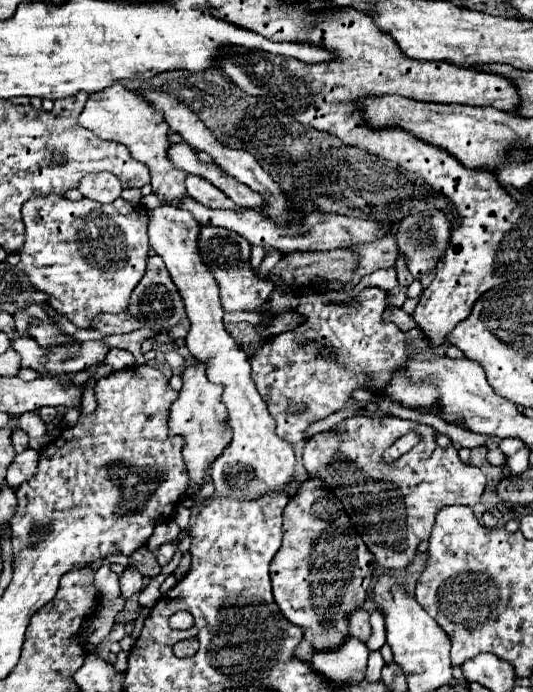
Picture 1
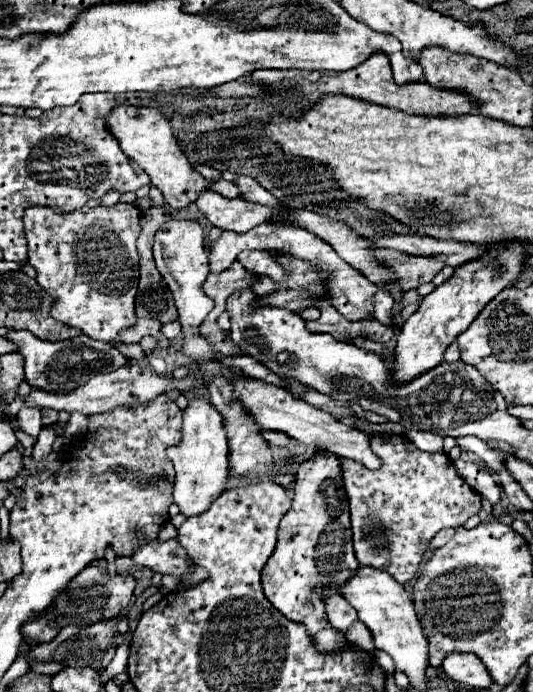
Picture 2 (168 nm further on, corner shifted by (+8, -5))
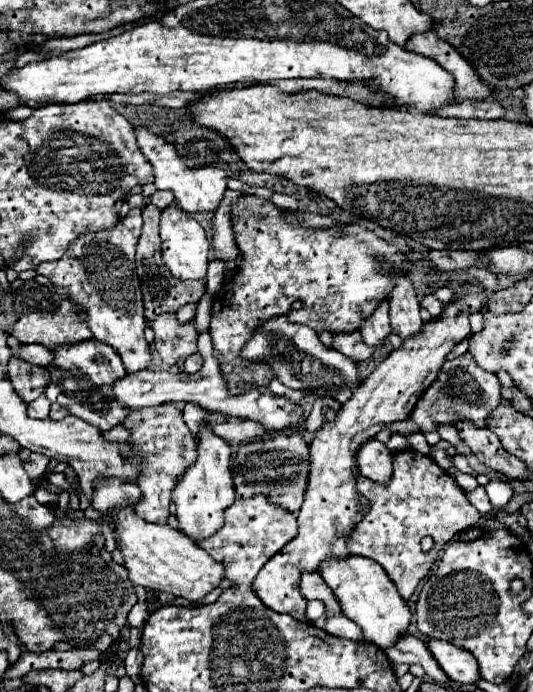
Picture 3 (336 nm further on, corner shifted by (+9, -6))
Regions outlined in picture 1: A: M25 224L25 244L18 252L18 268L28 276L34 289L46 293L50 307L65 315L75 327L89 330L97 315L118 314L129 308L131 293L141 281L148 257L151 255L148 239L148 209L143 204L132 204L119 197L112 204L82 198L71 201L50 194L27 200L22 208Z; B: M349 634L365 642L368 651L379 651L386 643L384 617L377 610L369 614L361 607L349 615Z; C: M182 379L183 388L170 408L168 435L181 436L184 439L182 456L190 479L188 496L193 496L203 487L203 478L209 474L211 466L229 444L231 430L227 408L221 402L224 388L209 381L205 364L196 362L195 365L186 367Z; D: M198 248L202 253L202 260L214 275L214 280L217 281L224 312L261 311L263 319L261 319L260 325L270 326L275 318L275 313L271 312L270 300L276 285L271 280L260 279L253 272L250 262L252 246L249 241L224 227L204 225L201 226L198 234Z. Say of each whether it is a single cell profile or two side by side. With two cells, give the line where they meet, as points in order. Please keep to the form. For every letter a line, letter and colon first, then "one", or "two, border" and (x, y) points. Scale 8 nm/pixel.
A: one
B: two, border (370, 614), (370, 635), (365, 642)
C: one
D: one

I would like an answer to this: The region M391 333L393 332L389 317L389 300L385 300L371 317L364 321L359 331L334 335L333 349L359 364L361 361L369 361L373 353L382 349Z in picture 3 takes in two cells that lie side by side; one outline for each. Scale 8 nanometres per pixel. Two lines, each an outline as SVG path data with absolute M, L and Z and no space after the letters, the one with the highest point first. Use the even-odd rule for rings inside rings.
M389 300L380 303L371 317L368 317L363 326L360 326L359 332L368 347L375 348L376 351L382 349L393 333L389 317Z
M359 331L352 332L352 334L334 335L333 349L357 364L361 361L369 361L371 355L376 352L375 348L368 347L363 342Z

